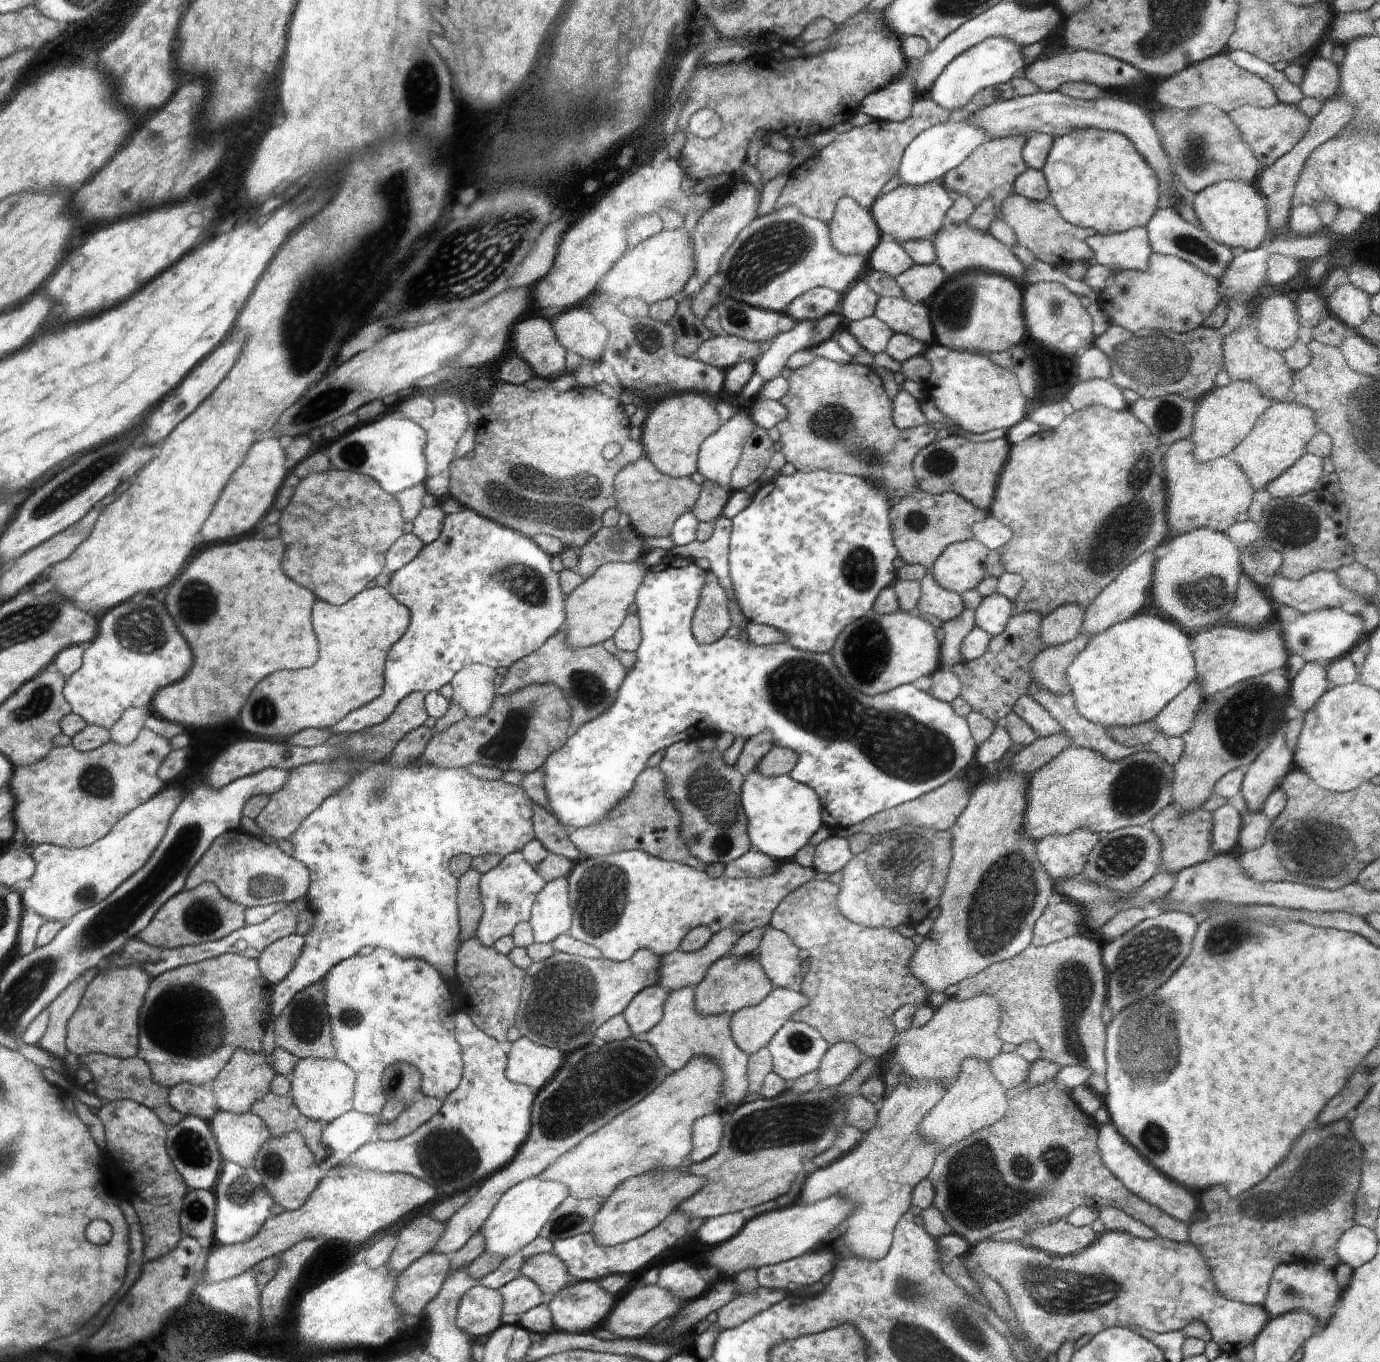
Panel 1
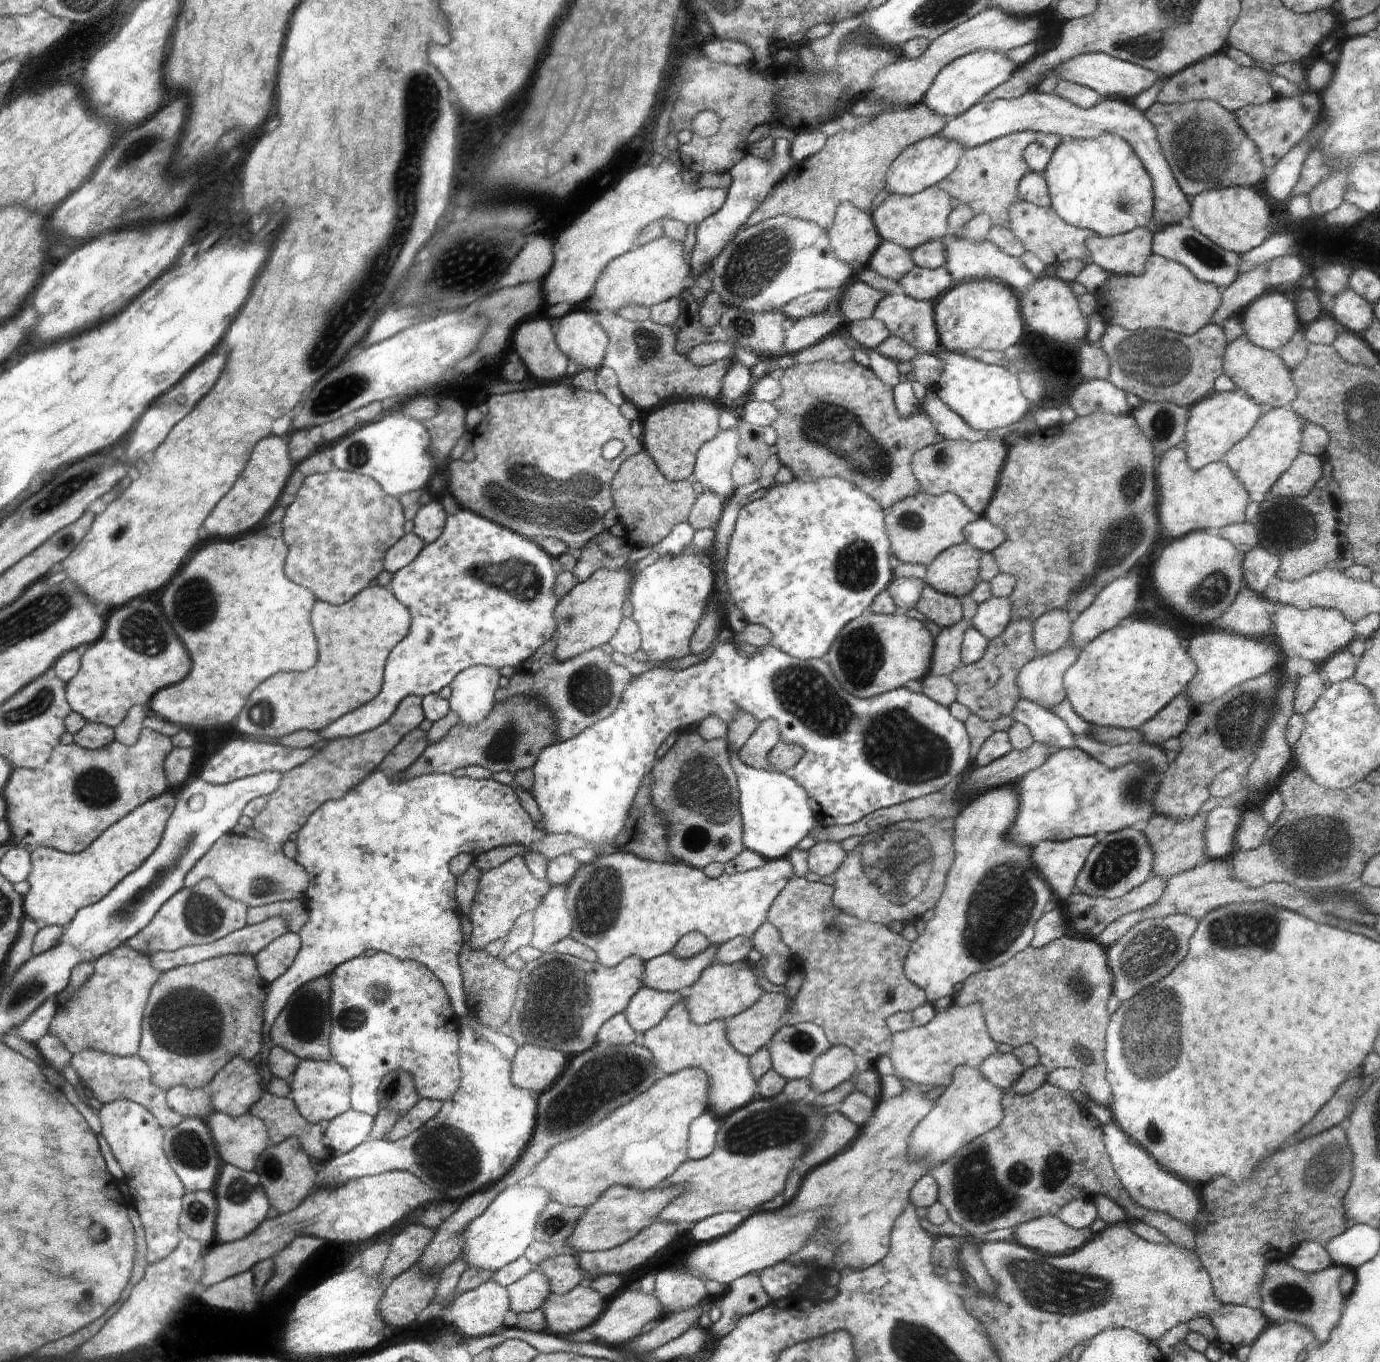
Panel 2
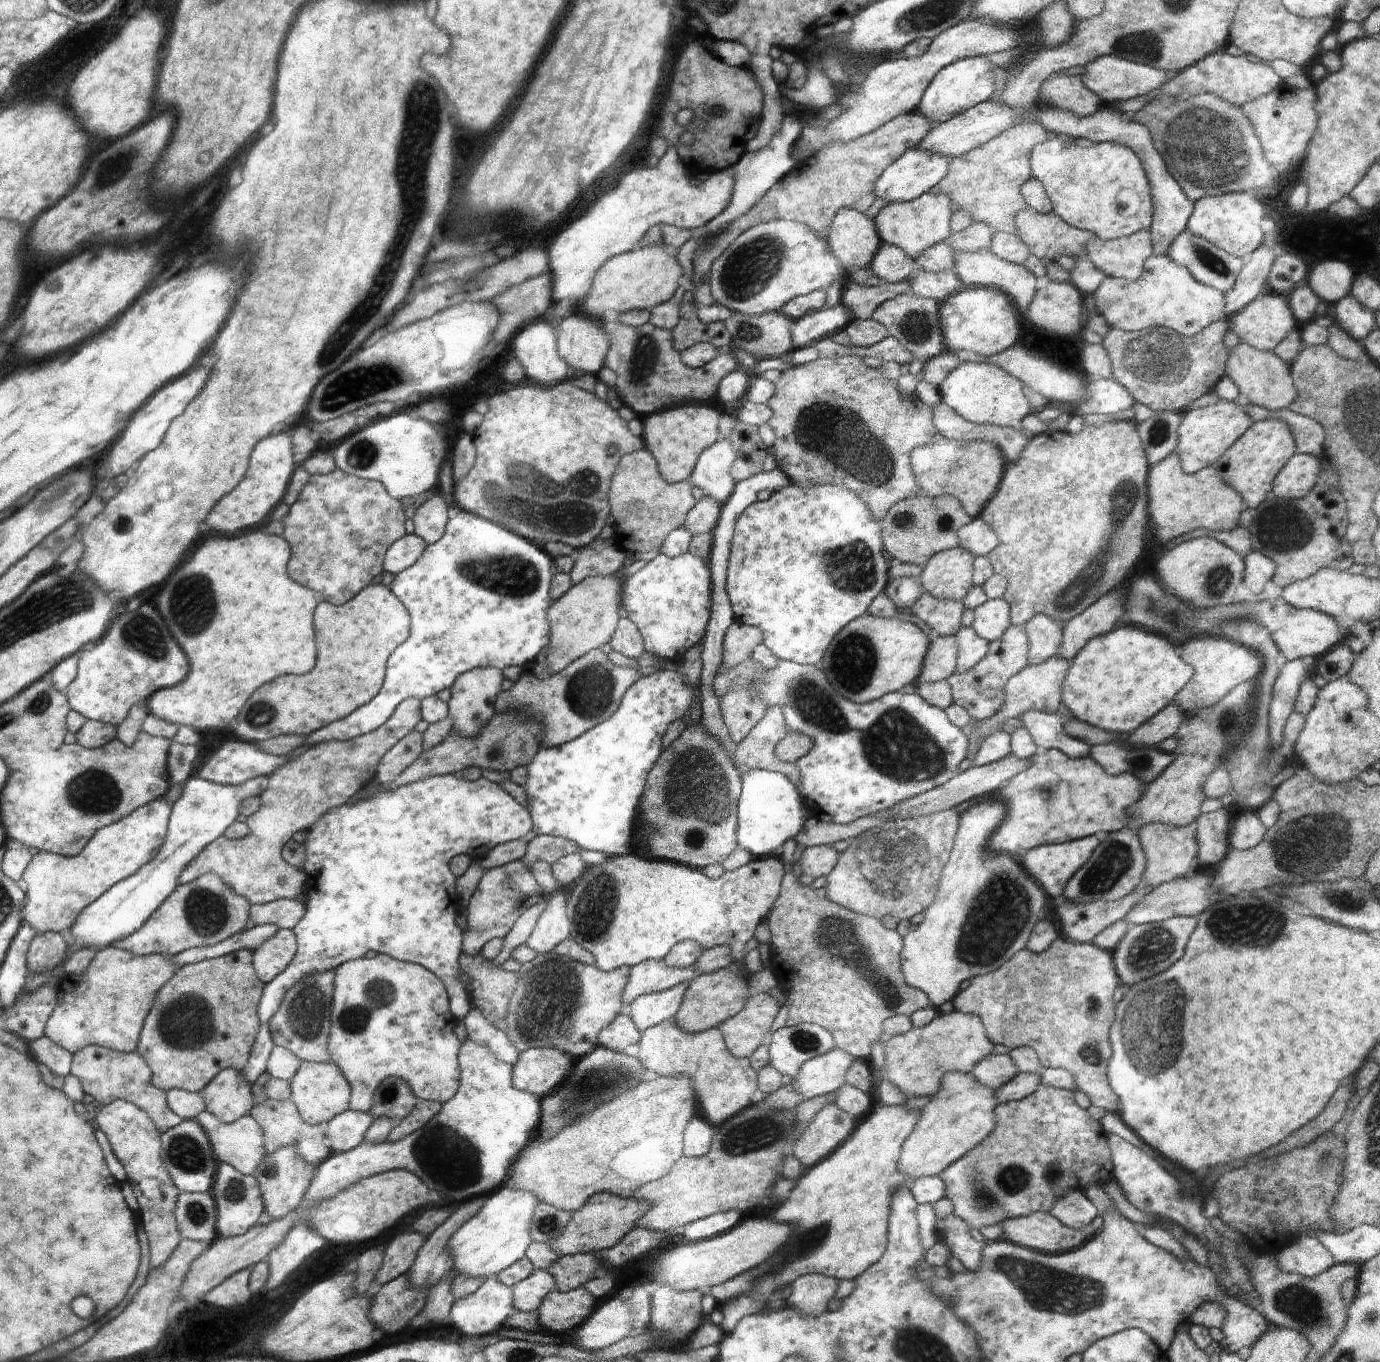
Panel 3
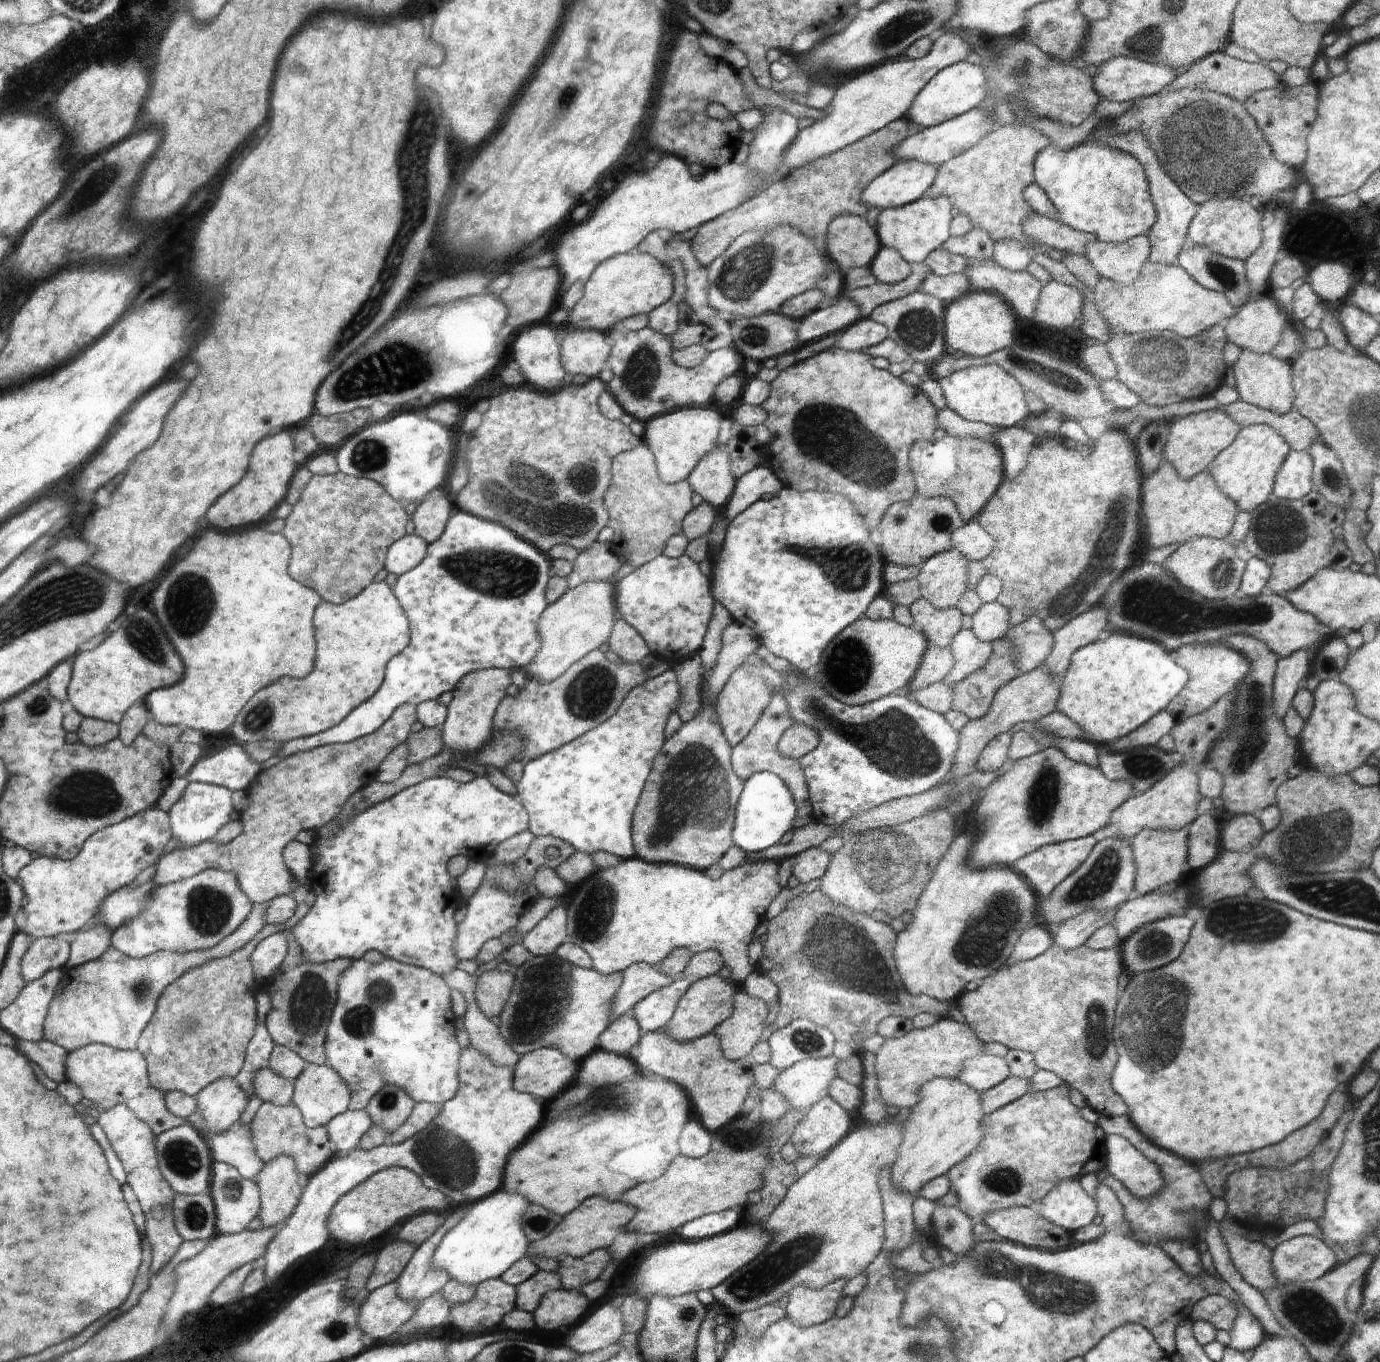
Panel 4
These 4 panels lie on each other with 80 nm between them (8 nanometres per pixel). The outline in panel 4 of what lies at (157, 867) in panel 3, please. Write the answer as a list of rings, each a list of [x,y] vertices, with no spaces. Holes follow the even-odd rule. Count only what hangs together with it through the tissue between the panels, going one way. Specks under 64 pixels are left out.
[[[194,781],[188,784],[181,799],[171,808],[171,823],[174,836],[179,841],[176,848],[199,847],[212,841],[219,832],[232,822],[234,791],[231,788]],[[155,876],[145,883],[133,882],[115,890],[107,896],[90,926],[106,927],[111,933],[130,927],[151,908],[161,886],[164,885]]]

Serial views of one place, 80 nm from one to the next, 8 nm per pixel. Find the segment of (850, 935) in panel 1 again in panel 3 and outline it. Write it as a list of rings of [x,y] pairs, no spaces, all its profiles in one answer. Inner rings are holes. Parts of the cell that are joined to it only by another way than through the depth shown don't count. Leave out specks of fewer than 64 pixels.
[[[788,840],[788,844],[784,844],[782,848],[781,858],[786,864],[787,874],[783,880],[779,899],[772,905],[767,920],[772,933],[771,967],[778,984],[782,985],[787,997],[790,996],[792,1000],[780,1024],[786,1027],[798,1023],[822,1024],[828,1032],[831,1032],[836,1040],[836,1046],[848,1050],[855,1059],[868,1061],[874,1042],[884,1040],[882,1034],[885,1034],[885,1030],[882,1024],[886,1018],[894,1014],[910,1017],[910,1014],[914,1015],[920,1009],[938,1009],[938,1007],[927,993],[922,992],[922,989],[909,985],[903,970],[898,968],[898,958],[902,956],[904,950],[904,932],[896,932],[896,928],[888,928],[888,924],[884,924],[884,920],[877,919],[876,916],[852,912],[852,908],[846,908],[832,901],[827,896],[826,886],[814,889],[810,885],[801,883],[793,872],[792,857],[796,847],[795,840]]]

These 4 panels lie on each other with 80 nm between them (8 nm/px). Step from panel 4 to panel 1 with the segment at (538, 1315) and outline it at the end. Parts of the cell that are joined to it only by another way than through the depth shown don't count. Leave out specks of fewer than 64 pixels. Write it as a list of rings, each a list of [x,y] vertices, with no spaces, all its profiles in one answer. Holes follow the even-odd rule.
[[[572,1281],[547,1300],[554,1330],[588,1333],[610,1316],[614,1298],[597,1281]]]

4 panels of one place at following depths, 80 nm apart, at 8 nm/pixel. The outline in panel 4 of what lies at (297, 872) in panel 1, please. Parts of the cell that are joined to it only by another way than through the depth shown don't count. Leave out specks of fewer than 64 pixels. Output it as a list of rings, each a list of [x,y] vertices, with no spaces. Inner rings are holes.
[[[404,703],[370,735],[347,743],[332,743],[297,752],[262,770],[245,790],[250,806],[242,813],[244,832],[228,844],[208,842],[199,847],[176,848],[157,864],[156,878],[162,885],[167,885],[195,877],[210,868],[222,869],[236,873],[240,886],[252,903],[268,903],[282,895],[292,896],[292,891],[301,884],[284,866],[284,846],[294,840],[298,832],[317,831],[338,816],[343,804],[356,791],[376,780],[380,762],[392,748],[409,738],[410,728],[416,721],[416,706]]]

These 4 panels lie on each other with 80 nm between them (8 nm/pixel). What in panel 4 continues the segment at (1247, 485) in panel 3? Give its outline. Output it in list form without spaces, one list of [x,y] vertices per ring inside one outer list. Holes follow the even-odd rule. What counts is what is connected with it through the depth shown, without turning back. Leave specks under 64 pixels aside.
[[[1256,423],[1242,427],[1236,440],[1212,460],[1210,472],[1220,484],[1220,490],[1236,500],[1242,510],[1250,512],[1268,500],[1276,475],[1290,451],[1288,441],[1275,428]]]

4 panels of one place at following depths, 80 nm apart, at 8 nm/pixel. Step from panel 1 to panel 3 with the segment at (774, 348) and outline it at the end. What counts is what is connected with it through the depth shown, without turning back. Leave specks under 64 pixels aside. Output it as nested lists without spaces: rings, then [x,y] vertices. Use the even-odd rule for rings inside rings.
[[[842,303],[799,318],[793,332],[796,348],[807,347],[820,338],[827,338],[844,330],[851,319],[850,310]]]

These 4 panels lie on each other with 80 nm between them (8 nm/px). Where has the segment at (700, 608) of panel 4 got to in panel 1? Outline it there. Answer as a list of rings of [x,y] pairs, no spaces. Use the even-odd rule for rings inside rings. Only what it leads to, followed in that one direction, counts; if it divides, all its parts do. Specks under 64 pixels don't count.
[[[671,552],[661,564],[648,568],[647,579],[635,596],[642,634],[641,643],[635,651],[638,657],[636,668],[628,671],[614,706],[578,727],[576,734],[568,738],[560,750],[553,752],[540,768],[545,772],[550,812],[563,825],[571,824],[578,828],[603,822],[632,792],[638,776],[646,770],[647,760],[654,753],[667,749],[674,742],[698,741],[706,735],[730,733],[748,740],[761,732],[770,731],[774,737],[773,747],[784,747],[798,753],[798,764],[789,775],[815,789],[827,808],[823,819],[828,826],[838,830],[935,791],[960,777],[970,766],[974,760],[974,737],[967,720],[955,711],[951,703],[938,700],[928,691],[909,684],[900,685],[886,694],[864,696],[844,680],[830,654],[802,652],[786,642],[757,645],[748,639],[744,641],[724,635],[709,645],[700,644],[691,624],[707,578],[708,571],[700,568],[694,559],[676,557]]]

